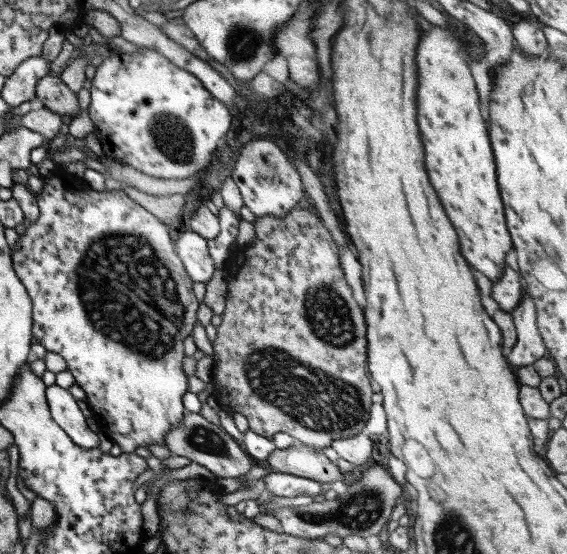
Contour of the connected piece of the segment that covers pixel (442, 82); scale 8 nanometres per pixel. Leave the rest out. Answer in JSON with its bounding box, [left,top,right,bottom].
[416,22,512,284]

